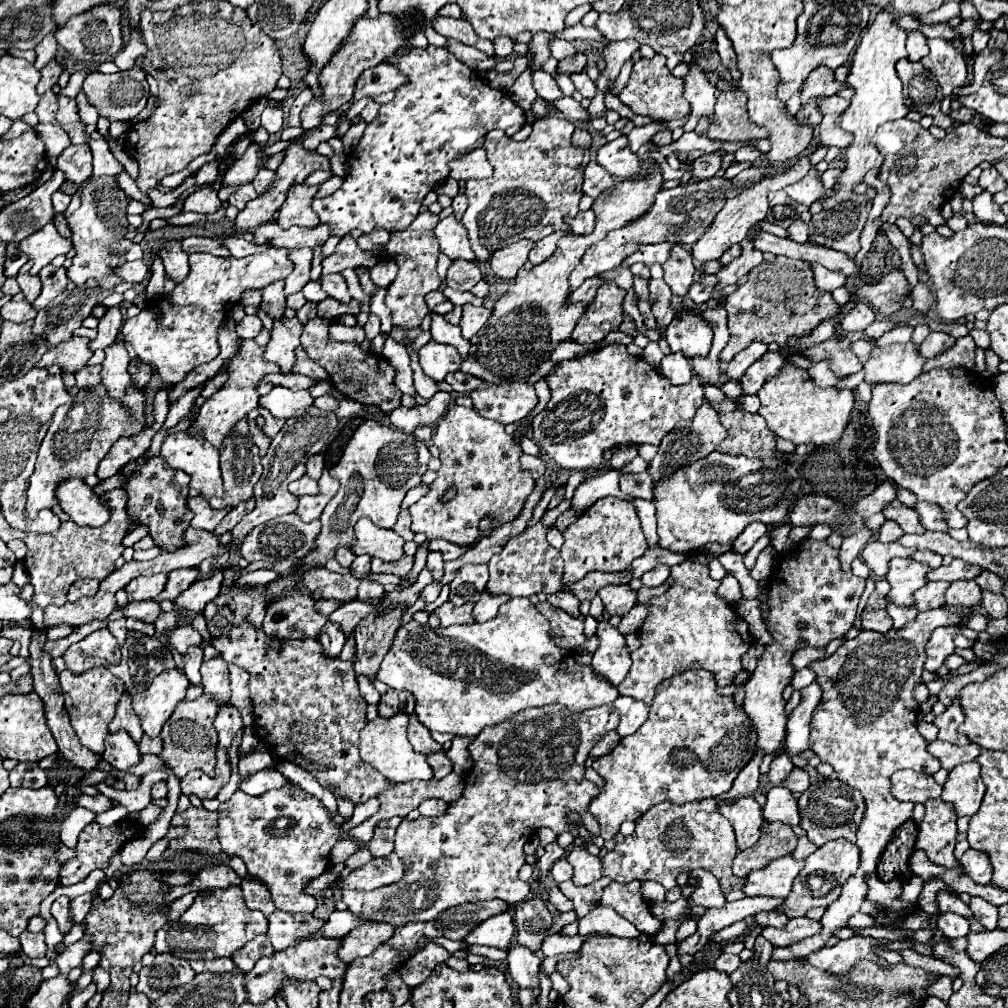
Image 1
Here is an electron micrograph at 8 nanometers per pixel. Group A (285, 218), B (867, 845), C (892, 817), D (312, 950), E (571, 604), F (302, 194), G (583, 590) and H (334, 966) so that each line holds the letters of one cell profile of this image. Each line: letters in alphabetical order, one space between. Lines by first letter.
A F
B C
D H
E
G

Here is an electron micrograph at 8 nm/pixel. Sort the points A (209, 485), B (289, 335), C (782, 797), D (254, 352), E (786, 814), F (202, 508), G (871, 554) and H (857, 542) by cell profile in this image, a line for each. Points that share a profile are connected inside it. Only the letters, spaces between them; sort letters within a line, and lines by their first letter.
A
B
C E
D
F
G
H

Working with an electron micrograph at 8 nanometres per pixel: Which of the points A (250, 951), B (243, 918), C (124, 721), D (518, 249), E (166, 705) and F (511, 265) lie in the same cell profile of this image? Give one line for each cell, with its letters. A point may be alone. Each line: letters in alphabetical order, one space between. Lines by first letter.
A
B
C
D F
E

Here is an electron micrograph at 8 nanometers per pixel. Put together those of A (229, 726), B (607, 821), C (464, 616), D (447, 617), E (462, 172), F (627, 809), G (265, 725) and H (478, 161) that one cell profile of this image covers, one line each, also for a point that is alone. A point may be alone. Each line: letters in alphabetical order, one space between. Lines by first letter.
A
B F
C D
E H
G

